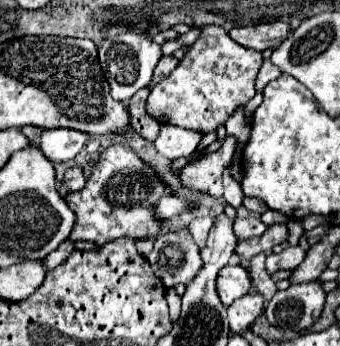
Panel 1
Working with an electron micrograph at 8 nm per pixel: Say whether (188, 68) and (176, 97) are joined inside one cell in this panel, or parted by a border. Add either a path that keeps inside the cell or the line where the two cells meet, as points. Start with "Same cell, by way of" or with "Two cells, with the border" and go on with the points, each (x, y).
Same cell, by way of (181, 83)

